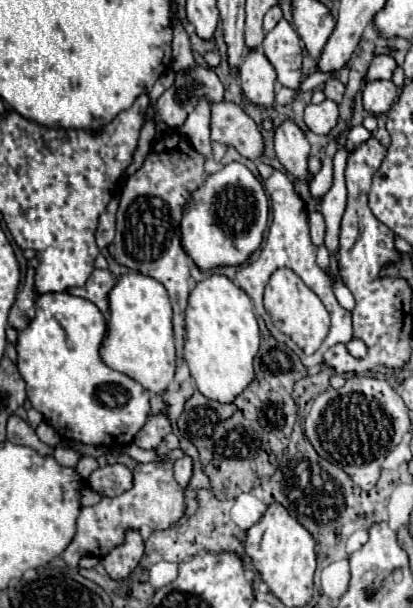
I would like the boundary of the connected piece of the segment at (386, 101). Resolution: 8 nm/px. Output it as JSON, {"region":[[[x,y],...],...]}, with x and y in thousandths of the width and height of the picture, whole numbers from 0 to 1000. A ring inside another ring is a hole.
{"region":[[[893,133],[879,143],[879,176],[903,189],[937,186],[956,160],[961,160],[961,143],[952,140],[952,133]]]}

